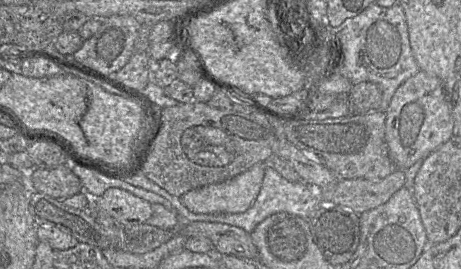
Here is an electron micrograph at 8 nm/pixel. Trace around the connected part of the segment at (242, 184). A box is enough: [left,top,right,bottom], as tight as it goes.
[180,162,266,213]

